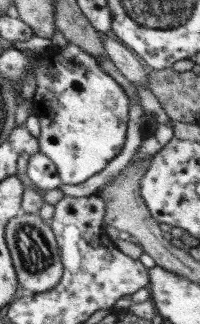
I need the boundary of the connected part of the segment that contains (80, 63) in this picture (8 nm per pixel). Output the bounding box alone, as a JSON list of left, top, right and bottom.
[31,43,130,185]

